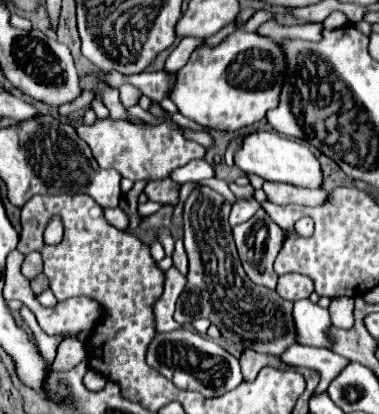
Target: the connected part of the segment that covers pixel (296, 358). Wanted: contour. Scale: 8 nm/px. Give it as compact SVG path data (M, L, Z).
M292 344L288 346L282 354L280 360L288 366L294 368L312 368L318 370L322 374L322 380L316 388L314 394L322 394L326 392L330 380L336 378L336 374L348 364L346 358L330 352L330 350L322 350L322 348L312 348L312 346L300 346L300 344Z

